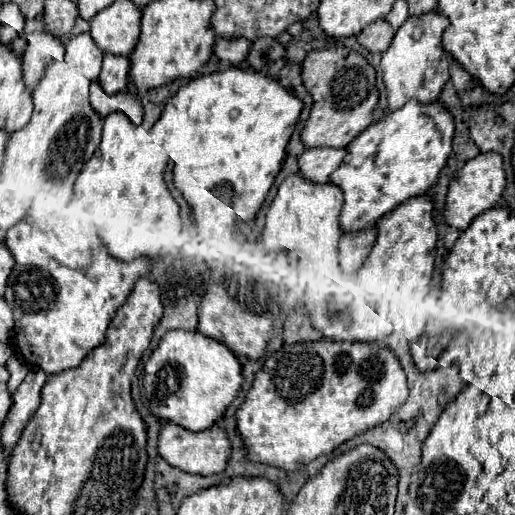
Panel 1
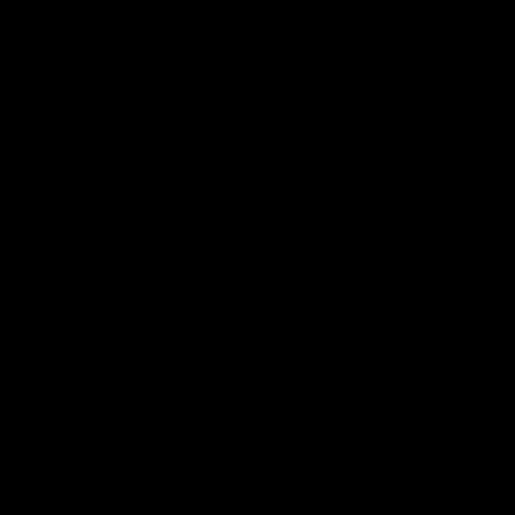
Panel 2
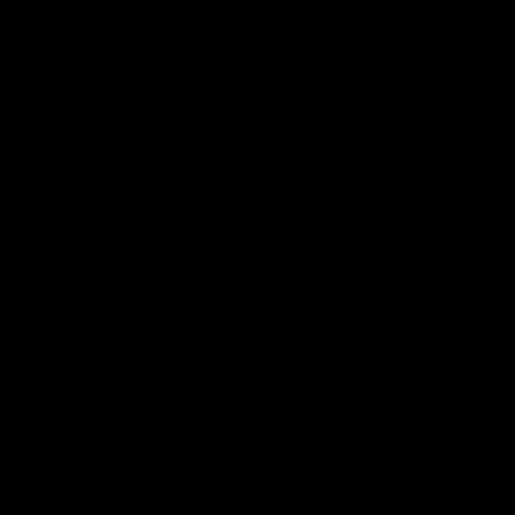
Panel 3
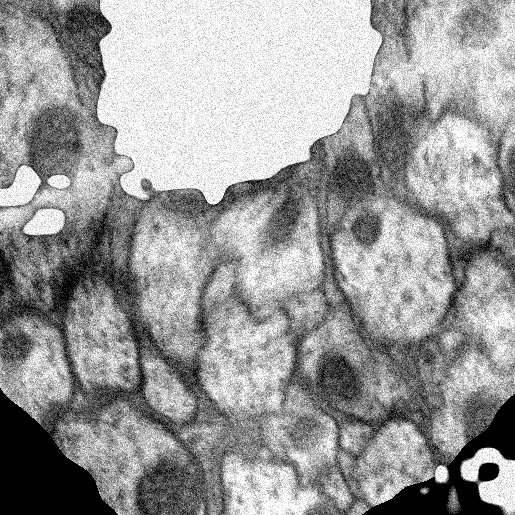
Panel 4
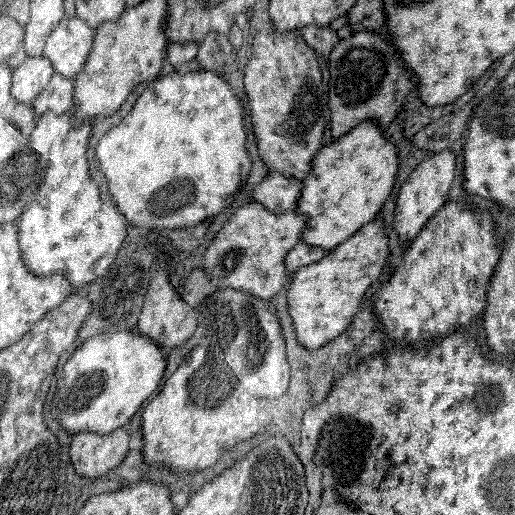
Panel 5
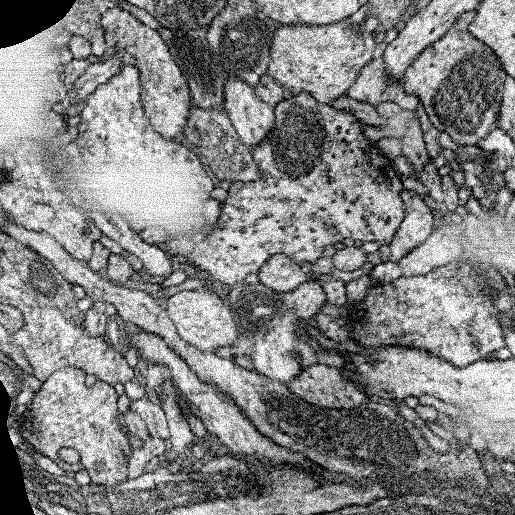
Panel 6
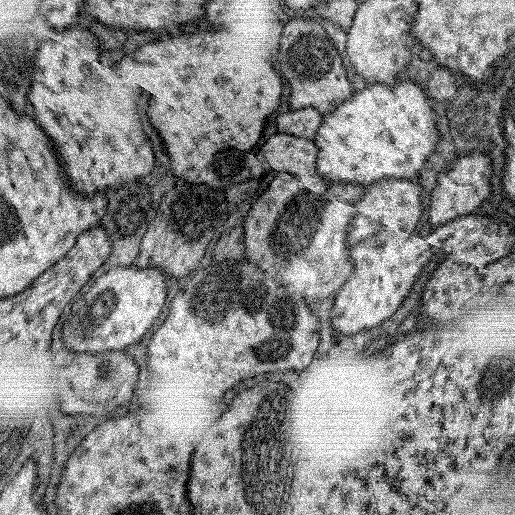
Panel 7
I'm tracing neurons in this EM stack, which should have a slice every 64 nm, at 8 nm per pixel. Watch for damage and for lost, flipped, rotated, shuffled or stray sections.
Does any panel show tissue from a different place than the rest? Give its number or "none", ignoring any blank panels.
6

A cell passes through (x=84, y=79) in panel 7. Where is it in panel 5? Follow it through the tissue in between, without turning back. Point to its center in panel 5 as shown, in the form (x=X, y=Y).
(x=70, y=227)

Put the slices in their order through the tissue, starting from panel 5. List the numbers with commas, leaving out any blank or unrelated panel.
5, 4, 1, 7

